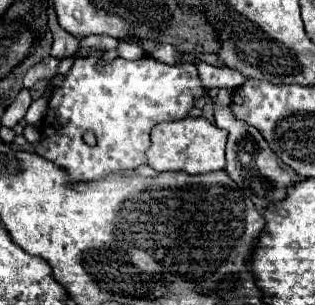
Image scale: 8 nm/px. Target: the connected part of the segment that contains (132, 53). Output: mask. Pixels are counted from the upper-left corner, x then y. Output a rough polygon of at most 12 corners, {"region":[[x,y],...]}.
{"region":[[120,42],[118,54],[126,60],[138,60],[144,50],[138,44]]}

